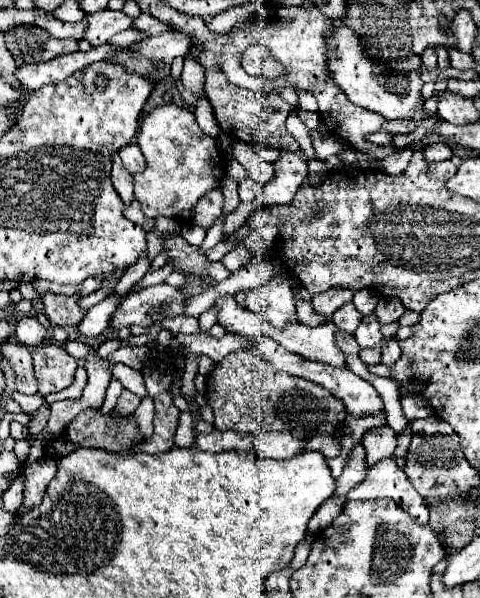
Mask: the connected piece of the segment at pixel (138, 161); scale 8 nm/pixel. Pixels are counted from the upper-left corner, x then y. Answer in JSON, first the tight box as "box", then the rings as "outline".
{"box":[119,143,145,173],"outline":[[[133,143],[133,145],[125,145],[121,151],[119,151],[119,157],[125,165],[125,169],[129,173],[139,173],[145,169],[145,159],[143,159],[143,153],[141,149]]]}

